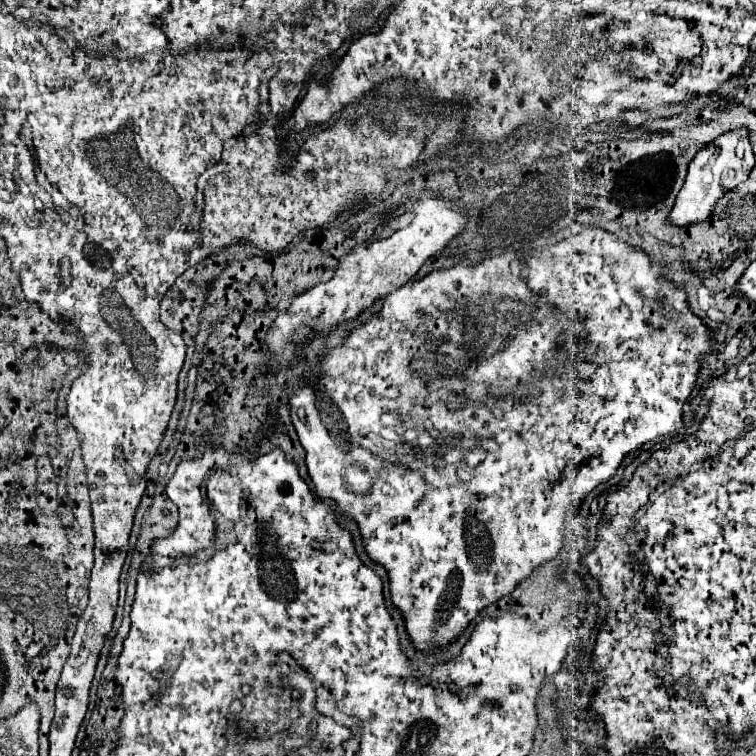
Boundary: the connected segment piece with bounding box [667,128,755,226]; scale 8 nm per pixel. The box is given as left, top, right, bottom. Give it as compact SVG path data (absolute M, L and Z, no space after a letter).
M745 128L725 132L723 136L719 136L715 142L711 142L709 146L699 150L695 160L689 164L685 184L683 184L681 192L677 194L677 200L675 200L675 204L669 212L669 218L667 218L669 224L691 226L691 224L701 224L707 218L711 218L711 212L713 212L715 204L729 190L733 190L737 184L747 180L753 166L755 166L755 156L753 156L753 150L751 150L749 132Z

